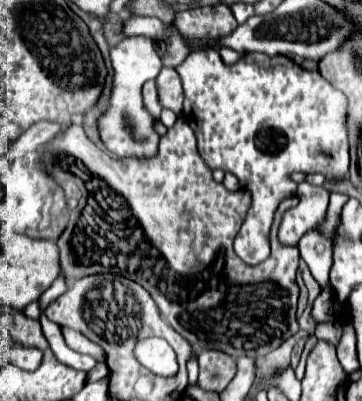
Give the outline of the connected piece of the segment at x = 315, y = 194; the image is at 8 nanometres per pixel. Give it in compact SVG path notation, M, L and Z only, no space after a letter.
M301 182L297 186L297 196L299 196L299 204L283 214L279 226L277 238L285 246L298 244L304 234L317 229L327 216L327 208L329 208L329 192L321 186L311 186L307 182Z

